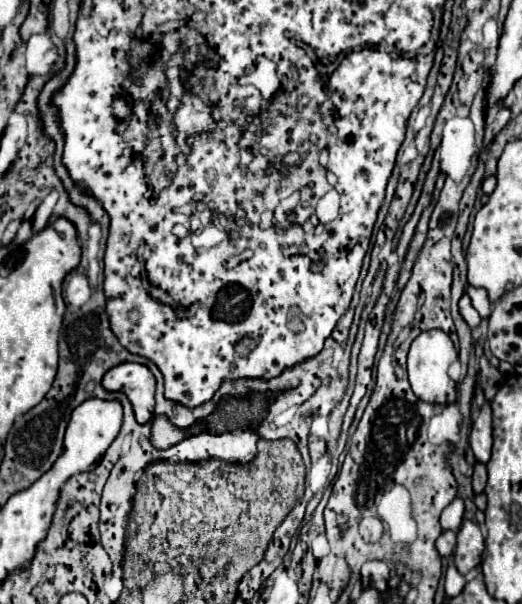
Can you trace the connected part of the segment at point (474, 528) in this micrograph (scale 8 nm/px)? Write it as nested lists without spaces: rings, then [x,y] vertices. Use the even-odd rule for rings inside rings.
[[[464,520],[462,528],[458,530],[458,542],[454,550],[458,572],[466,574],[472,568],[476,568],[480,564],[482,552],[484,552],[484,536],[478,524],[472,520]]]

